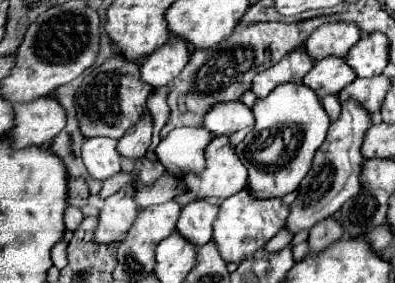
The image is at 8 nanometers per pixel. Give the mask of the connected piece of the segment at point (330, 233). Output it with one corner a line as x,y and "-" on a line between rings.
334,218
322,220
316,228
310,230
310,236
308,236
310,252
322,252
332,242
340,240
340,236
342,236
342,228
340,228
338,220
334,220

